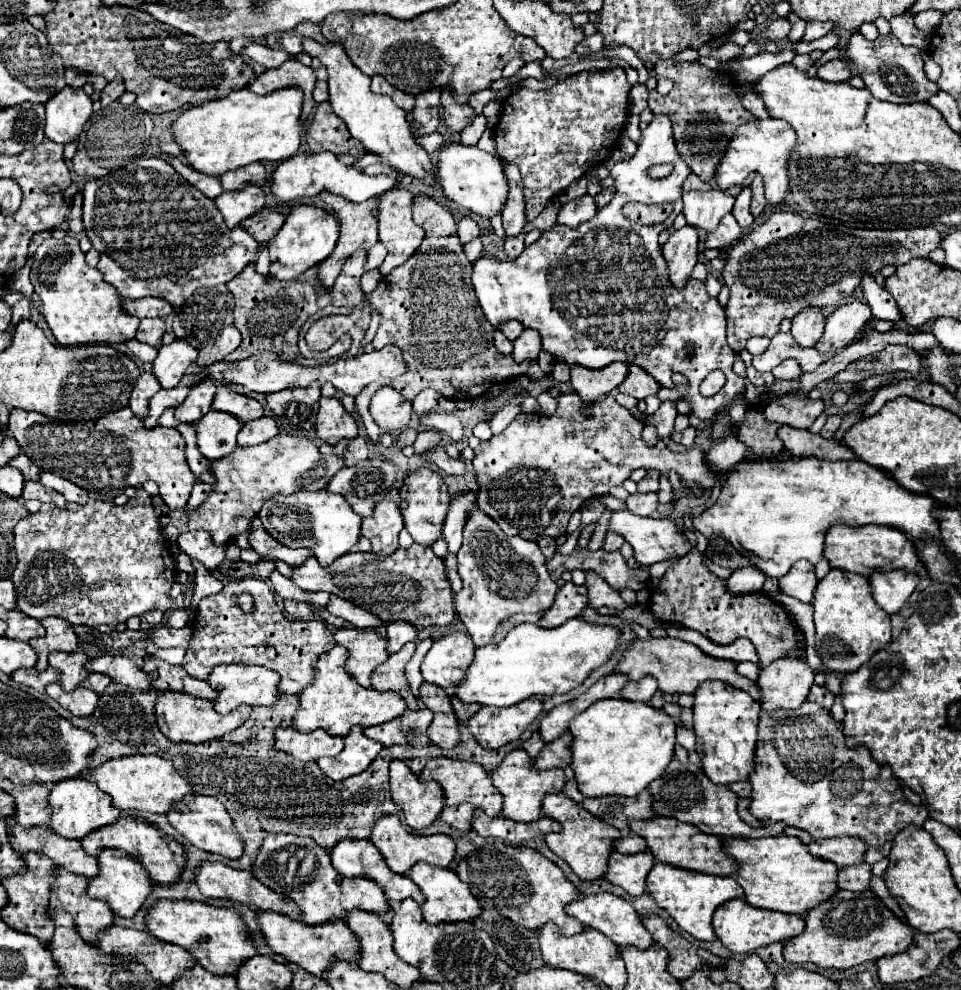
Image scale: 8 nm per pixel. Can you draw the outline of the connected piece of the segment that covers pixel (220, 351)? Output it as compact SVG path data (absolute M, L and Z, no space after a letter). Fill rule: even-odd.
M224 284L196 290L180 308L174 310L174 324L172 324L174 334L178 340L186 340L198 350L196 358L198 366L210 366L218 360L224 360L230 352L234 352L240 346L242 336L234 328L232 312L234 312L234 298Z

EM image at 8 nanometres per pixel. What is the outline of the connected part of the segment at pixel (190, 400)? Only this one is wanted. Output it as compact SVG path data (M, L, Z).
M202 380L198 386L190 390L186 402L176 408L176 418L188 424L196 424L204 414L210 412L214 394L216 394L214 380Z

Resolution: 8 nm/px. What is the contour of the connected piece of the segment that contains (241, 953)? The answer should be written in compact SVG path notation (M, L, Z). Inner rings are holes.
M160 900L146 916L146 932L160 938L162 942L178 944L194 952L198 964L212 974L236 974L244 960L256 956L256 948L250 940L248 926L242 922L236 908L216 908L204 902L172 902Z

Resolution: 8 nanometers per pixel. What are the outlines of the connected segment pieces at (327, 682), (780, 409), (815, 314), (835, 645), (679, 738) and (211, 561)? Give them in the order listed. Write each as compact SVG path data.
M334 646L330 652L322 654L314 664L316 676L314 682L298 694L300 706L294 712L294 728L300 732L326 730L332 736L346 736L352 726L376 726L388 720L394 720L404 714L406 704L398 692L378 692L372 688L362 688L354 678L350 678L344 670L344 662L348 658L348 650L342 646Z
M788 394L772 400L764 410L770 422L788 424L792 428L810 428L812 422L824 412L824 402Z
M810 306L810 310L802 310L796 318L792 318L794 340L804 348L814 346L824 332L824 322L826 318L824 318L822 308Z
M830 570L814 592L816 654L832 672L854 672L890 642L890 616L876 606L870 594L870 580L862 574Z
M676 726L676 742L682 744L686 750L694 750L694 744L696 744L696 736L690 728L684 728L684 726Z
M204 530L180 534L178 544L182 552L186 552L190 558L200 560L208 570L214 570L218 564L222 564L226 558L226 550L228 550L228 544L216 546L210 534L206 534Z

